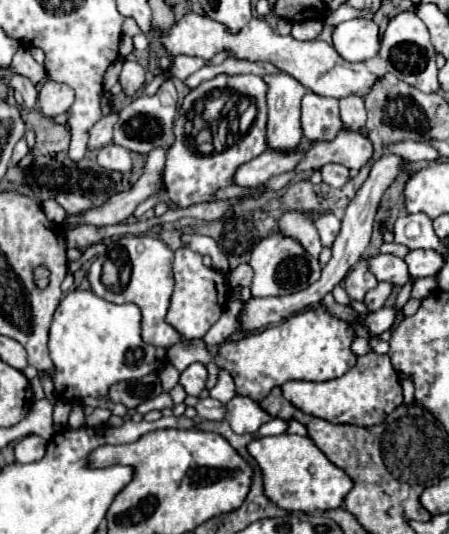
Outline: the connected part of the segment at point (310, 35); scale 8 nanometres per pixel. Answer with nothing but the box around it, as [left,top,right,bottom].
[292,20,324,40]

